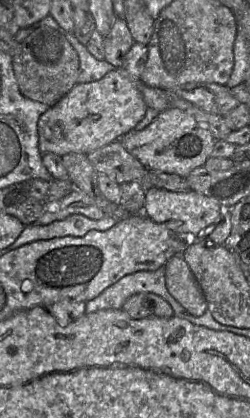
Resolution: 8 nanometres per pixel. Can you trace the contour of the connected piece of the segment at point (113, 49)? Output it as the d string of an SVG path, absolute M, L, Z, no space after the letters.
M116 18L109 34L104 37L104 60L113 65L115 68L122 67L125 55L134 42L135 41L128 29L127 23L124 18Z

